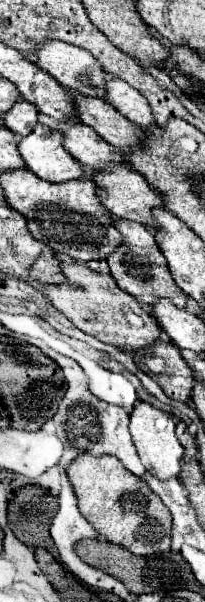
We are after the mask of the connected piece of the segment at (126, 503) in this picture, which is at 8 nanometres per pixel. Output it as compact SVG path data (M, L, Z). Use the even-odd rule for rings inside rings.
M79 455L67 469L69 481L79 499L79 513L107 541L123 545L133 555L153 555L171 549L171 515L145 481L127 471L117 457Z

